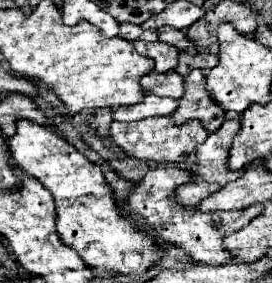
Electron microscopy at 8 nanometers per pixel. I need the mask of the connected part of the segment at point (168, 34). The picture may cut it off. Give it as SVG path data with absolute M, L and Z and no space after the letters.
M166 26L158 28L158 40L160 42L168 42L168 44L176 46L178 50L188 50L190 54L194 54L194 48L192 48L192 44L188 44L184 32L178 32L174 28L166 28Z

